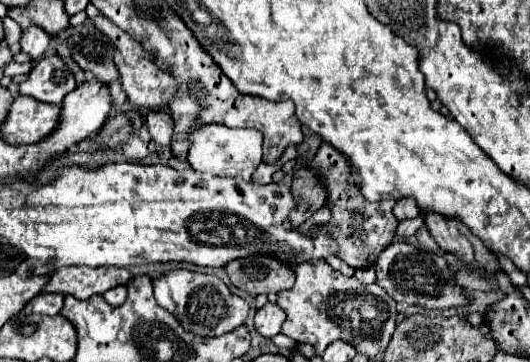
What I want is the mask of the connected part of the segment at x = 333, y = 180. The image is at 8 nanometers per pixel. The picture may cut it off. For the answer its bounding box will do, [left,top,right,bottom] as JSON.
[310,143,398,269]

